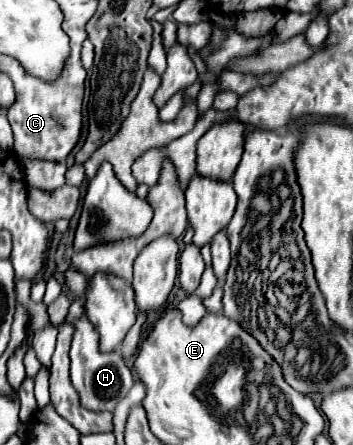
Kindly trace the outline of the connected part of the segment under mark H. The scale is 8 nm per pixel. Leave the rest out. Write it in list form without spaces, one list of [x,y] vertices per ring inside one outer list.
[[[77,319],[75,323],[75,335],[71,343],[71,381],[77,389],[83,407],[91,411],[109,411],[113,413],[119,399],[125,399],[127,391],[133,387],[133,371],[129,369],[127,361],[121,357],[121,353],[101,353],[99,351],[99,335],[95,327],[87,319]]]

